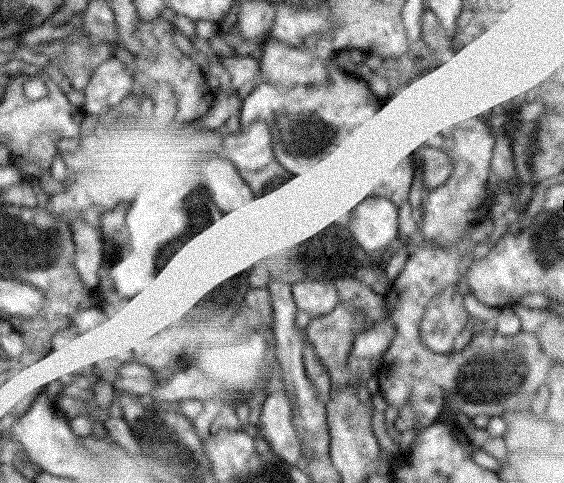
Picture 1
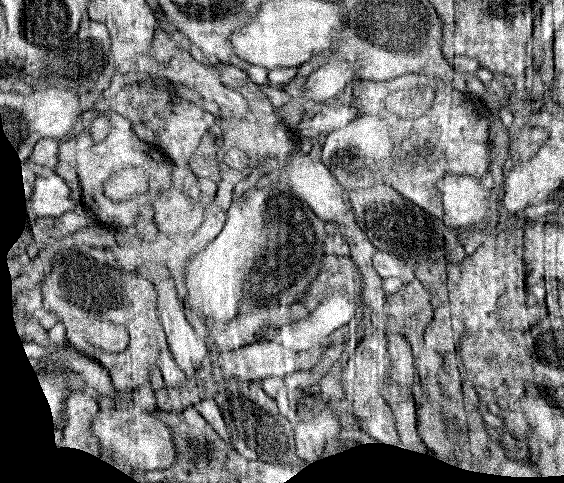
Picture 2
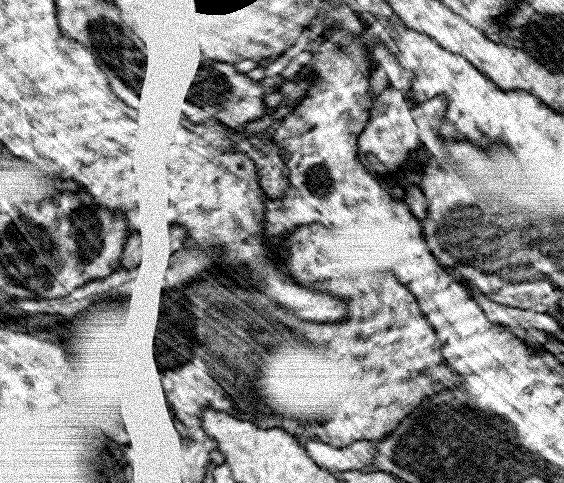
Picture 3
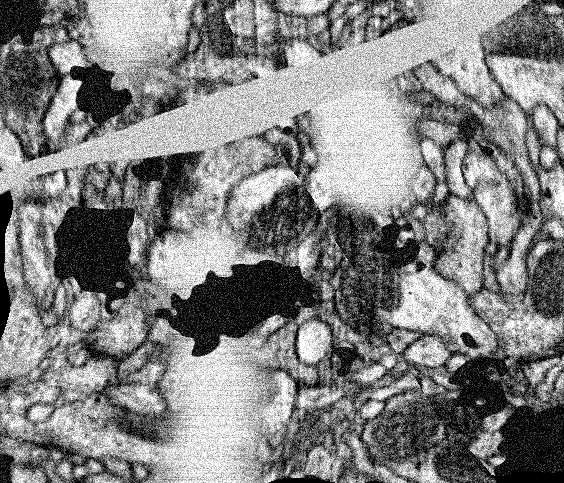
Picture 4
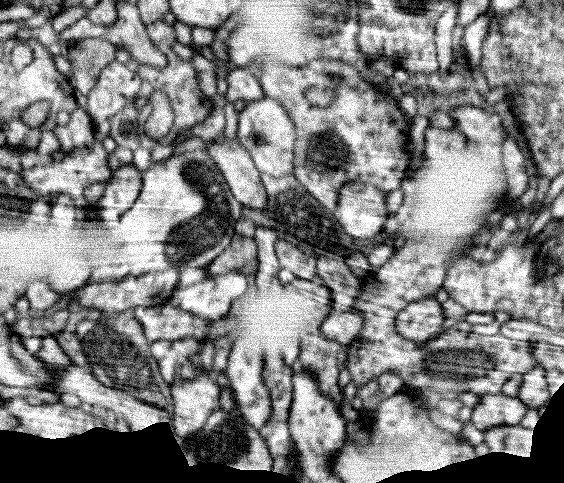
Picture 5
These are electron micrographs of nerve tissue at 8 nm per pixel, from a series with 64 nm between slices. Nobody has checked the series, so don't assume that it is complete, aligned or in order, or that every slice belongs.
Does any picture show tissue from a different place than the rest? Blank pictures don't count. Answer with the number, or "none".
3

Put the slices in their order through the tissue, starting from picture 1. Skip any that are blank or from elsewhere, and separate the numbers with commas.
1, 5, 2, 4

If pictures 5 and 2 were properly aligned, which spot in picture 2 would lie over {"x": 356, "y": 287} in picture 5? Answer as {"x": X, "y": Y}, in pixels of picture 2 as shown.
{"x": 455, "y": 276}

